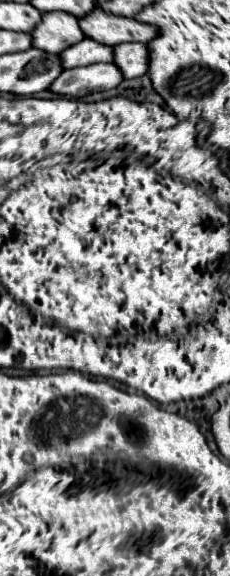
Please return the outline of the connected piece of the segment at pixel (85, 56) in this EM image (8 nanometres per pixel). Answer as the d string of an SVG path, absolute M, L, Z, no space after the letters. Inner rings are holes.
M83 38L83 42L63 50L61 60L63 60L63 68L77 68L95 62L113 62L111 54L113 54L111 46L91 42L91 38Z

